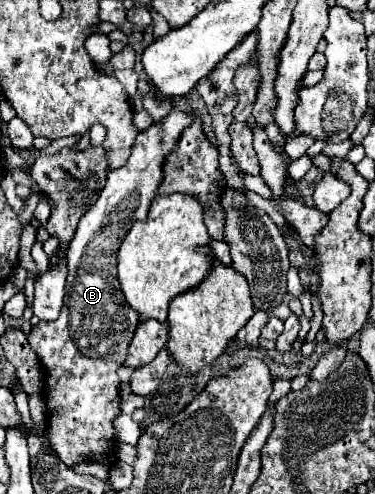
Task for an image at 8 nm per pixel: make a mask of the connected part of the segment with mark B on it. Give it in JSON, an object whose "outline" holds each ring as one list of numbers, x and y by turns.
{"outline":[[175,103,165,119,153,123,149,129,141,131,135,139,131,157,127,165,111,171,107,175,107,183,101,189,97,201,89,207,89,211,81,217,77,233,67,249,67,287,65,287,65,303,61,317,53,323,39,323,31,329,29,345,37,353,39,363,47,371,43,385,43,399,49,411,47,437,51,439,59,459,67,465,77,465,83,461,95,461,105,467,115,463,115,429,113,419,121,413,119,409,119,377,117,369,125,361,125,353,133,339,133,331,137,329,139,315,125,303,121,295,119,279,117,279,117,251,123,243,129,227,135,221,145,221,151,201,157,197,157,187,161,185,161,167,165,155,171,155,177,149,177,139,185,127,193,123,193,113,179,109]]}

